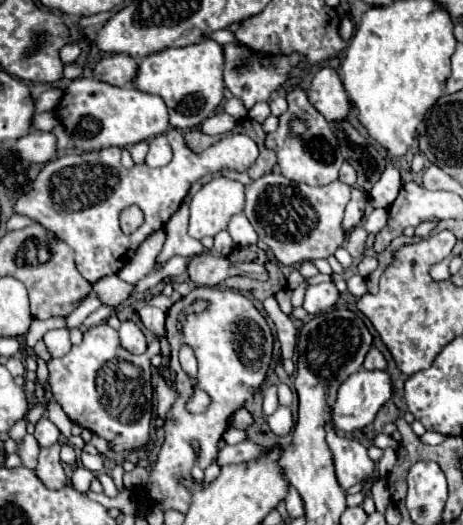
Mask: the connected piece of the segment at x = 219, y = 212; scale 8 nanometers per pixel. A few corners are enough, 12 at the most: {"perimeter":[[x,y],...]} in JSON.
{"perimeter":[[223,175],[189,203],[189,235],[215,237],[245,205],[245,187]]}

